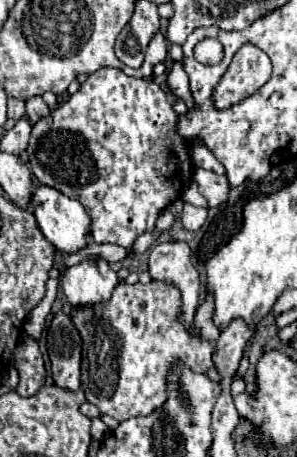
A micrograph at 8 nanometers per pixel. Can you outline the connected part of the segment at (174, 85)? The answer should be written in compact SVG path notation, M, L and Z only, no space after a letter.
M174 62L172 70L168 73L167 84L170 92L174 92L174 96L184 100L190 108L194 106L192 104L192 96L190 96L190 88L188 88L188 76L186 76L186 72L184 72L180 62Z

